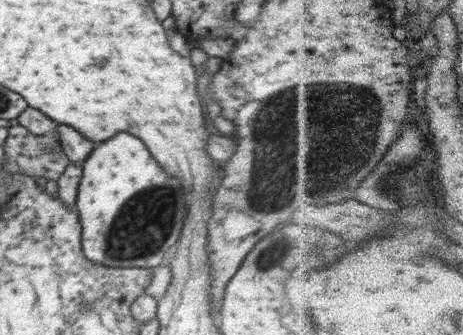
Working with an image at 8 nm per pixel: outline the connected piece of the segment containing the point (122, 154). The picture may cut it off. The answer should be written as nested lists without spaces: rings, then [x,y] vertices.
[[[116,133],[100,143],[83,161],[83,174],[77,189],[76,212],[81,224],[83,254],[94,263],[117,268],[154,268],[162,264],[164,253],[178,242],[187,216],[187,189],[169,176],[144,143],[130,133]]]

